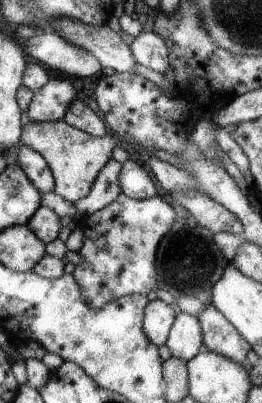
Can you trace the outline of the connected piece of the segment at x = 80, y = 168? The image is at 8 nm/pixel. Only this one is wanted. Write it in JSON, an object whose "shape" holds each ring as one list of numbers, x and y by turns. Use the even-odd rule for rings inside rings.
{"shape":[[30,121,23,125,20,144,31,147,38,152,47,163,54,179,53,192,62,199,75,203,86,197,95,183,99,171,112,159,115,147,126,148,134,152,133,145,123,137,108,132,103,137,94,137,81,129,76,129,65,121,33,123]]}

